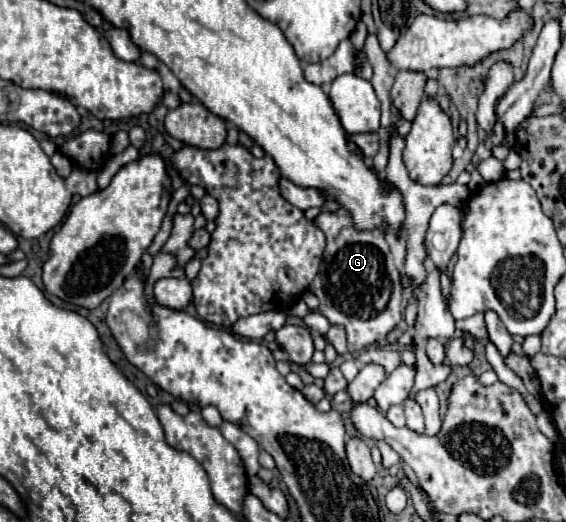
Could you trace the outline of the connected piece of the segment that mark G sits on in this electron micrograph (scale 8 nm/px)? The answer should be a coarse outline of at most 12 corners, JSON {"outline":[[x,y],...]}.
{"outline":[[343,211],[313,223],[327,247],[311,287],[357,353],[403,319],[385,235]]}

